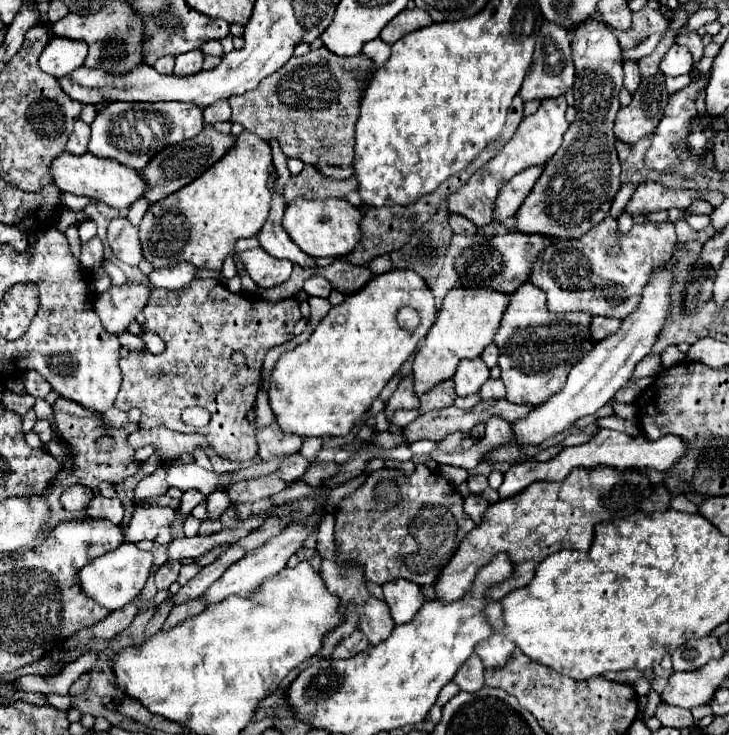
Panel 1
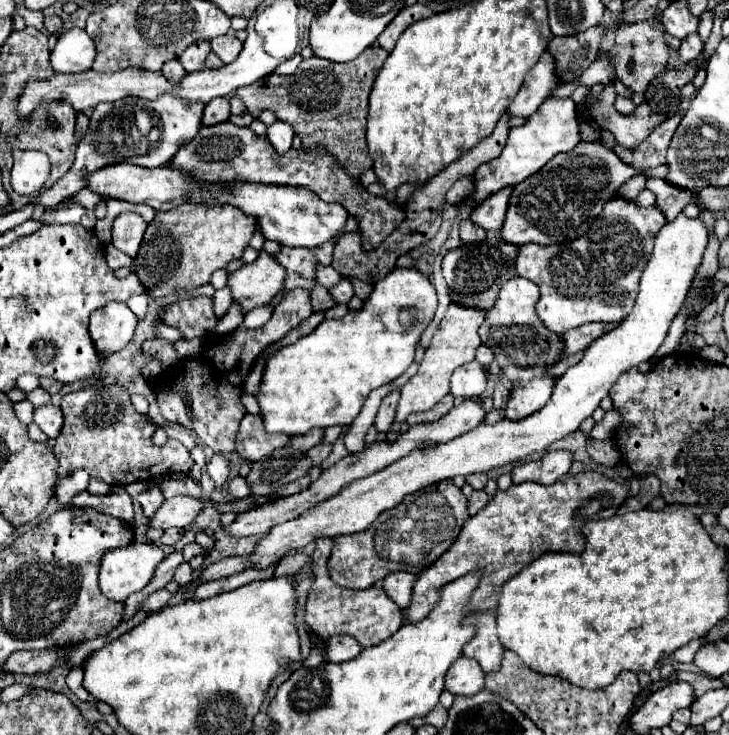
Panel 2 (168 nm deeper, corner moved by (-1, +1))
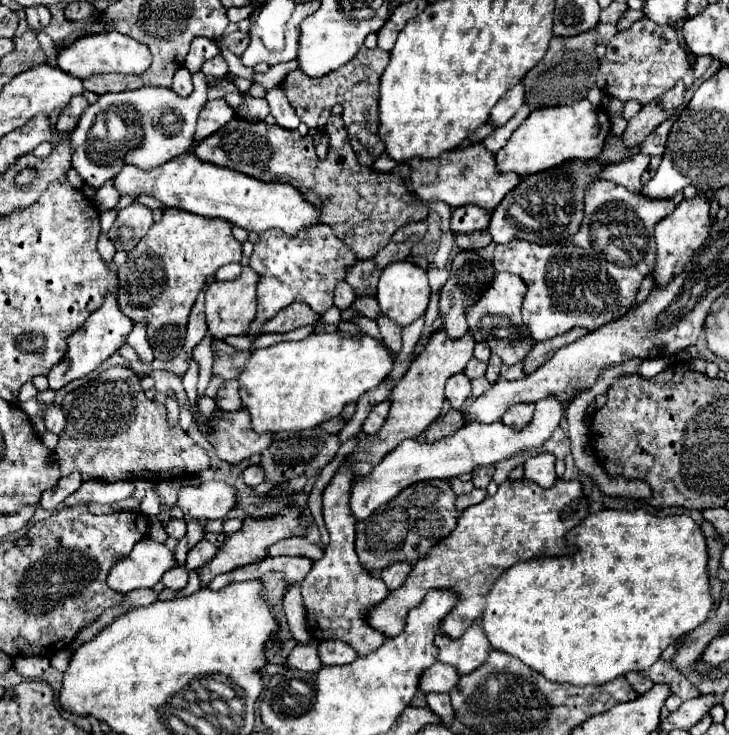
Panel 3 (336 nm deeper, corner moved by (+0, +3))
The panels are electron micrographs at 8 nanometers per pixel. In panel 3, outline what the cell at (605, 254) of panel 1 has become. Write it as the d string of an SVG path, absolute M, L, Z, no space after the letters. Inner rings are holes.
M600 180L584 198L584 208L584 224L560 244L540 246L526 240L512 240L512 244L496 246L496 270L518 274L528 286L522 320L538 342L576 326L598 330L624 316L636 300L640 282L652 272L652 264L656 264L656 244L652 244L654 226L676 206L668 198L648 200L614 182Z

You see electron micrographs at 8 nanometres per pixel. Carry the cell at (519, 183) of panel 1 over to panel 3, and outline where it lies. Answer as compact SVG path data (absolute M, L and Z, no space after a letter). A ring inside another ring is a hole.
M476 206L454 208L450 230L454 234L470 234L476 230L486 230L490 224L490 218L492 214L486 208L476 208Z

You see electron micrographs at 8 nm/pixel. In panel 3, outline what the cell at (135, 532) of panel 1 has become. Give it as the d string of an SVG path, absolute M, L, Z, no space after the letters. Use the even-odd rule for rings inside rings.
M204 482L200 486L184 486L176 506L184 510L186 520L226 518L236 502L236 490L226 482Z

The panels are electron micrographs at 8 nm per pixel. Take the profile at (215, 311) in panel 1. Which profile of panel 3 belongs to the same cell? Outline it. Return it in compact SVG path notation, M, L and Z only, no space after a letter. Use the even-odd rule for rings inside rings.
M292 302L284 310L280 310L272 320L268 320L262 326L262 332L264 334L270 334L270 332L290 332L290 330L296 330L300 326L314 324L316 320L320 320L320 314L314 312L308 304Z

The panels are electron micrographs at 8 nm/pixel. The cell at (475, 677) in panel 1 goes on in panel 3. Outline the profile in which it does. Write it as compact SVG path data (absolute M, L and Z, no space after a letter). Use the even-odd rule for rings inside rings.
M436 662L424 676L420 678L420 690L424 694L428 692L452 692L458 686L460 672L444 662Z

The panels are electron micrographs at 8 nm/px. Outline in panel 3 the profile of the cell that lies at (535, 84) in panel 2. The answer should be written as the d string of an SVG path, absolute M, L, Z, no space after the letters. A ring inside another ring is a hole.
M518 82L512 90L508 90L500 102L496 104L496 108L492 110L492 116L490 116L490 122L494 122L496 126L504 126L514 114L516 110L524 104L524 84Z

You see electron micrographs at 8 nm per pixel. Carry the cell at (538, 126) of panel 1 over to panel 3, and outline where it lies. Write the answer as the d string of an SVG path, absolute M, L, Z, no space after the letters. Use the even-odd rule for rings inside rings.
M578 100L570 106L548 106L534 110L508 138L506 146L494 154L498 172L514 172L520 178L554 168L570 158L596 158L610 132L610 118L602 106Z

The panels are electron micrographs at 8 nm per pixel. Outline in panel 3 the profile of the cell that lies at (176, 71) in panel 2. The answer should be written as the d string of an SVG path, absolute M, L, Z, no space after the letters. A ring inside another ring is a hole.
M178 68L176 74L174 74L174 80L172 80L172 90L176 94L190 94L192 92L192 74L186 70L186 68Z

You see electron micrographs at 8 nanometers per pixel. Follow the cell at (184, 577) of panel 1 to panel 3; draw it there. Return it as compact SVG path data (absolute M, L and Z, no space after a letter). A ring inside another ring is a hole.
M176 566L176 568L170 568L164 576L162 576L162 582L166 588L170 590L182 590L188 582L188 570L184 566Z

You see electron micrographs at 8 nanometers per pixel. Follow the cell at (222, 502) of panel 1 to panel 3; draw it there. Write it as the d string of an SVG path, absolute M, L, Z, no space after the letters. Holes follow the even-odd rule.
M248 466L244 472L242 472L242 478L248 486L258 486L262 480L264 480L264 474L260 472L258 466Z

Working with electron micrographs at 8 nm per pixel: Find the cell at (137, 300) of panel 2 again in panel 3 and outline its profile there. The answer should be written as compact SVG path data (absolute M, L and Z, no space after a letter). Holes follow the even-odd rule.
M142 322L134 324L134 332L128 336L126 342L140 354L140 358L142 358L144 362L152 362L152 360L154 360L152 348L150 348L150 344L148 344L148 340L146 340L146 326L144 326Z

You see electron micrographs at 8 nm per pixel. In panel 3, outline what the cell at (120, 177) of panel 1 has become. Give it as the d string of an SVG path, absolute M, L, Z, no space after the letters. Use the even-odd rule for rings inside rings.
M192 150L168 160L160 168L140 170L136 166L124 166L120 176L114 178L114 188L124 194L148 194L160 200L168 208L188 210L206 218L224 218L234 226L246 228L248 232L266 232L278 228L288 236L298 236L302 230L320 222L322 210L310 204L298 188L284 182L262 182L252 176L232 172L230 168L216 168L196 158Z

